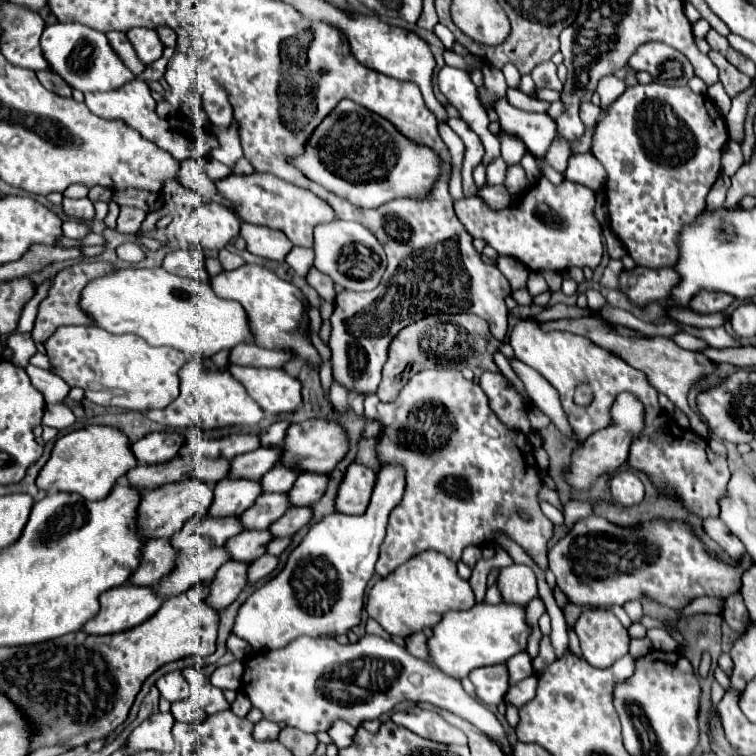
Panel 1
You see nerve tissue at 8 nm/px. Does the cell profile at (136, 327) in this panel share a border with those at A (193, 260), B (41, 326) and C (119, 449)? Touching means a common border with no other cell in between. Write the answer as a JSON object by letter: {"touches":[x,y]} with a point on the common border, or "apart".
{"A":{"touches":[183,276]},"B":{"touches":[82,292]},"C":"apart"}

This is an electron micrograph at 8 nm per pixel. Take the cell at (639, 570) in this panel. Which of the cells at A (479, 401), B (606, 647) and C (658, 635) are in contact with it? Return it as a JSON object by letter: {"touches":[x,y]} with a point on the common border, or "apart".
{"A":{"touches":[547,558]},"B":{"touches":[597,607]},"C":"apart"}

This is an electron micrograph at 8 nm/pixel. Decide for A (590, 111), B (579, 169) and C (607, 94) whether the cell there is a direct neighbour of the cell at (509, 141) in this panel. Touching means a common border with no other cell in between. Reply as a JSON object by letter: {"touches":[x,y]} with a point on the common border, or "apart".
{"A":"apart","B":"apart","C":"apart"}

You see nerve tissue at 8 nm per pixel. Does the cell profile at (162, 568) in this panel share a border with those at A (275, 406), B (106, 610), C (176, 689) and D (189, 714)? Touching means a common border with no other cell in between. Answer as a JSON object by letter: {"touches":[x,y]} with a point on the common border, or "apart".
{"A":"apart","B":{"touches":[138,585]},"C":"apart","D":"apart"}

